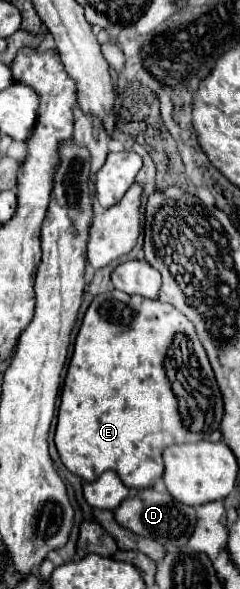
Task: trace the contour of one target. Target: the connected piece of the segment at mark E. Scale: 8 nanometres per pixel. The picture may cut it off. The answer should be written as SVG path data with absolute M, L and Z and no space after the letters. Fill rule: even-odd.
M116 289L96 295L84 315L62 387L54 443L64 467L84 481L96 481L104 471L114 471L128 489L144 489L162 477L162 449L208 439L220 427L224 407L206 351L188 317L168 303L140 297L134 325L128 325L124 297L128 293Z

